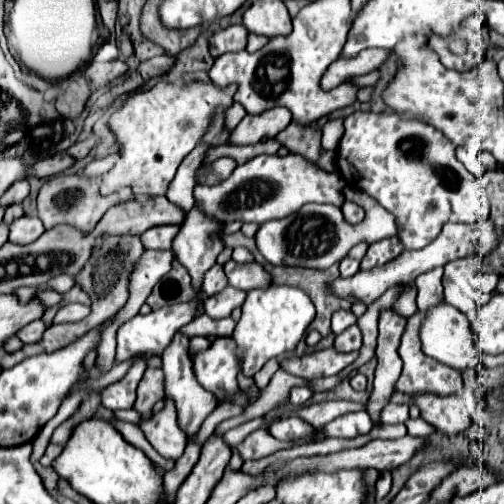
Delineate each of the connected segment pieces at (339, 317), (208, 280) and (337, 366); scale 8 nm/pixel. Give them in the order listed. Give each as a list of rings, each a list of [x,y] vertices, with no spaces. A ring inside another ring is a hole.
[[[336,311],[332,315],[332,331],[334,331],[334,335],[340,335],[352,323],[356,323],[356,315],[352,311]]]
[[[214,265],[214,267],[204,275],[202,291],[206,293],[206,297],[210,297],[210,295],[220,293],[226,285],[228,285],[228,281],[226,281],[226,275],[224,275],[224,271],[222,271],[222,265]]]
[[[324,349],[312,355],[283,361],[281,368],[302,379],[316,379],[316,377],[338,375],[342,369],[352,365],[358,357],[360,357],[360,351],[340,353],[336,349]]]

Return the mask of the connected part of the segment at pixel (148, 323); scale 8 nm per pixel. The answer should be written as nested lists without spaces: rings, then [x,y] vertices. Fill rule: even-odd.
[[[194,301],[188,303],[180,303],[180,305],[170,305],[170,307],[162,307],[158,311],[152,311],[148,315],[134,315],[130,321],[126,321],[124,325],[120,325],[118,333],[116,333],[116,365],[138,355],[138,353],[154,353],[160,355],[172,341],[172,335],[176,333],[176,329],[184,327],[186,323],[190,323],[194,317],[198,317],[202,313],[202,309],[196,309]]]

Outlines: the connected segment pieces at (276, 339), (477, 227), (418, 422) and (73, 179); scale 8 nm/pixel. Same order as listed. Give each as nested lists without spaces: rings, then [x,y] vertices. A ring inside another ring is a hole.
[[[270,285],[266,289],[250,291],[242,305],[242,317],[236,323],[236,329],[232,333],[238,341],[238,347],[242,347],[246,353],[242,375],[254,377],[268,359],[294,351],[298,341],[306,335],[308,325],[314,321],[314,317],[316,317],[314,303],[300,287]]]
[[[478,221],[474,225],[464,225],[464,223],[450,223],[450,225],[444,225],[442,233],[438,235],[438,239],[434,239],[430,245],[426,245],[426,249],[420,249],[420,251],[406,251],[402,253],[400,257],[396,257],[394,261],[378,267],[378,269],[372,269],[370,273],[366,271],[358,271],[354,277],[350,279],[336,279],[332,283],[332,291],[340,297],[348,297],[348,299],[354,299],[354,301],[362,301],[362,303],[374,303],[386,289],[394,287],[394,285],[402,285],[402,283],[412,283],[418,275],[426,273],[426,271],[432,271],[436,267],[442,267],[446,265],[448,261],[454,261],[454,259],[460,259],[460,257],[468,257],[468,255],[488,255],[490,249],[494,249],[494,245],[498,243],[498,231],[494,229],[492,221]]]
[[[408,419],[406,427],[408,427],[408,435],[412,437],[428,437],[432,433],[432,429],[422,419]]]
[[[60,173],[42,185],[38,193],[38,217],[44,223],[44,229],[52,229],[58,223],[70,223],[70,225],[78,225],[80,229],[92,229],[96,221],[100,221],[100,217],[106,213],[106,209],[118,201],[122,201],[122,197],[118,199],[100,197],[90,179]]]

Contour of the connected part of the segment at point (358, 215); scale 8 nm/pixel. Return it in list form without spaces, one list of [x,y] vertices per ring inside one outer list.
[[[345,201],[341,210],[344,217],[346,217],[346,221],[352,223],[352,225],[358,225],[358,223],[364,221],[364,209],[354,202]]]

